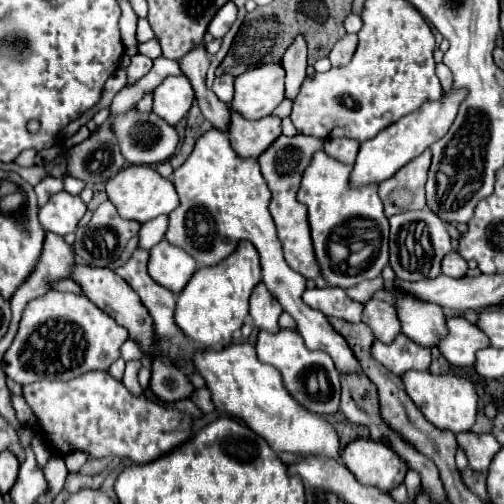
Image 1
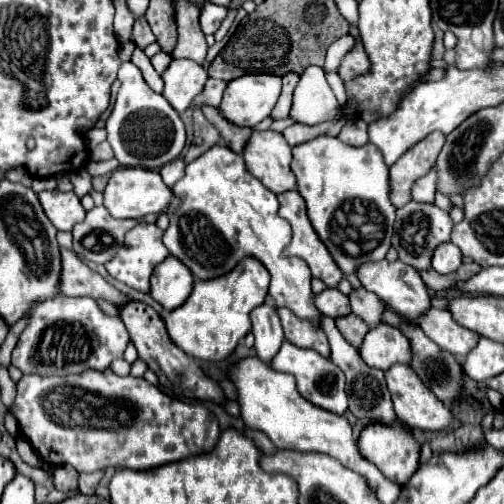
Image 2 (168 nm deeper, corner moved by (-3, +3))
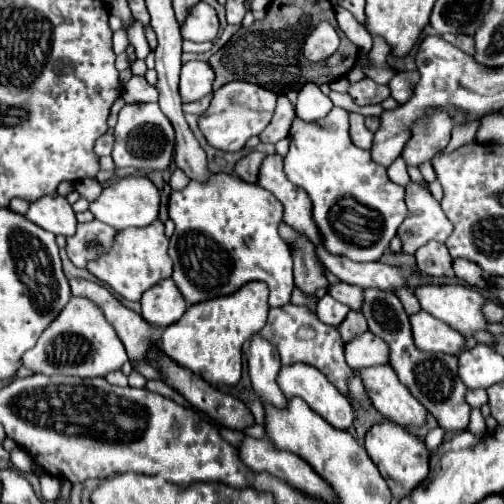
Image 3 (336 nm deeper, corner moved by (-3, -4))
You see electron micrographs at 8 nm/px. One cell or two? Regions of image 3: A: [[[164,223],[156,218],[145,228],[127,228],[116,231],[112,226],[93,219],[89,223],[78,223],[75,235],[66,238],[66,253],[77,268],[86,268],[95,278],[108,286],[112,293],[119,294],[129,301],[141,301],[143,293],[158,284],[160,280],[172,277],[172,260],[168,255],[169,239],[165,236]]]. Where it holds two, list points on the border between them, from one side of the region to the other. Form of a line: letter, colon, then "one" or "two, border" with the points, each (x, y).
A: two, border (116, 231), (110, 247), (104, 253), (92, 259), (86, 267)

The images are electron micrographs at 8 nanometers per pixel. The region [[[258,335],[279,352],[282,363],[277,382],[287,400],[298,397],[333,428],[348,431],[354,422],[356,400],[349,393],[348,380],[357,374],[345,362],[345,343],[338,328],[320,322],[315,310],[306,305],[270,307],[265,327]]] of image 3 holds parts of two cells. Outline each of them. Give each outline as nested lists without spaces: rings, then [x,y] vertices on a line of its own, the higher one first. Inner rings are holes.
[[[290,303],[276,308],[270,307],[267,323],[262,330],[259,330],[258,335],[272,344],[279,352],[282,366],[302,363],[315,368],[324,374],[324,377],[327,377],[327,380],[350,401],[352,406],[357,406],[348,387],[348,380],[357,372],[349,368],[345,362],[345,343],[339,335],[338,328],[320,322],[315,310],[309,309],[306,305]]]
[[[302,363],[282,366],[277,382],[288,401],[295,397],[302,399],[308,404],[308,407],[311,407],[319,416],[323,417],[333,428],[348,431],[348,428],[352,426],[355,406],[352,406],[350,401],[327,380],[327,377],[324,377],[324,374],[315,368]]]

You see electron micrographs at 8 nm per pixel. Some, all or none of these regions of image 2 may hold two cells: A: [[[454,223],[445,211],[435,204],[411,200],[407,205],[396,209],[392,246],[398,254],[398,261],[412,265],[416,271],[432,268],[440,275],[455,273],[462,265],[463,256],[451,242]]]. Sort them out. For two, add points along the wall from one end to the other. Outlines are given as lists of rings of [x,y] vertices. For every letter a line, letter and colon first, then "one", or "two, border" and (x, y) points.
A: two, border (450, 242), (442, 243), (431, 254), (431, 267)

